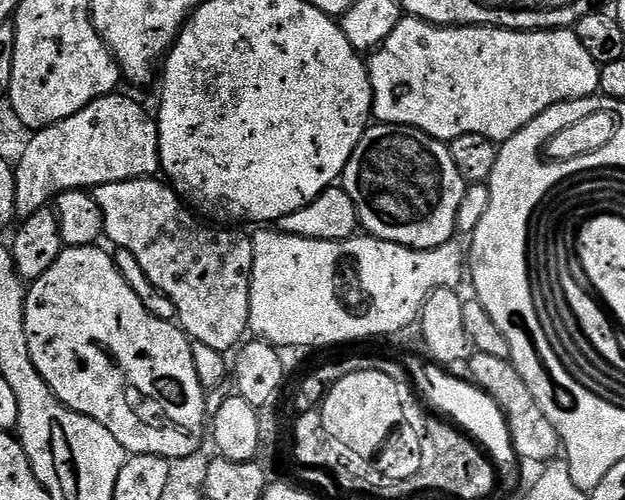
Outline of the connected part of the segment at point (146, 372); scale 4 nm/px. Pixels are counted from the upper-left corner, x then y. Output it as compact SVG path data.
M94 245L69 246L61 250L58 260L54 260L46 276L42 276L37 282L27 287L24 295L24 327L26 328L26 344L30 348L30 360L34 360L34 368L38 368L42 380L46 380L46 384L62 405L102 424L102 428L106 428L106 432L110 432L110 436L114 436L114 440L118 440L118 444L122 444L122 448L129 455L153 454L169 460L190 456L206 437L206 414L204 418L206 391L204 385L198 380L198 372L194 372L192 342L175 321L158 320L158 316L148 311L146 304L138 300L134 288L130 288L130 284L122 280L116 267L115 257L100 249L99 245Z

